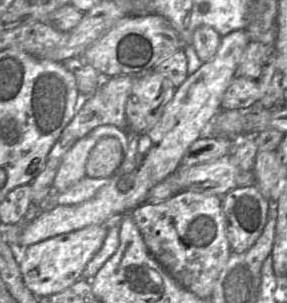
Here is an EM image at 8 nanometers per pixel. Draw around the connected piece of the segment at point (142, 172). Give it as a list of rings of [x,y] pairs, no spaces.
[[[245,29],[232,31],[221,38],[221,43],[215,56],[204,62],[203,65],[176,88],[175,94],[165,106],[160,120],[147,132],[127,133],[129,149],[124,159],[109,178],[109,183],[101,187],[90,199],[74,205],[54,205],[49,209],[43,209],[31,222],[27,223],[20,234],[20,247],[22,249],[41,242],[59,234],[76,231],[89,225],[107,225],[119,218],[124,213],[130,213],[135,207],[144,203],[149,191],[158,183],[164,181],[180,166],[181,160],[189,146],[202,134],[208,133],[211,120],[222,110],[223,95],[232,79],[238,74],[238,66],[250,40]]]

